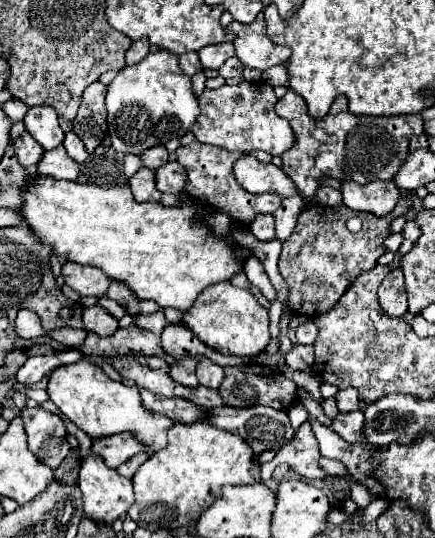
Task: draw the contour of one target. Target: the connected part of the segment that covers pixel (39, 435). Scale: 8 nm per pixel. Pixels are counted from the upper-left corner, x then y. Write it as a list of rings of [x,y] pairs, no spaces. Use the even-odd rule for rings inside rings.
[[[41,406],[37,408],[23,408],[21,418],[25,424],[25,432],[29,436],[29,450],[49,468],[57,468],[61,460],[69,454],[71,446],[65,440],[65,426],[63,420]]]

